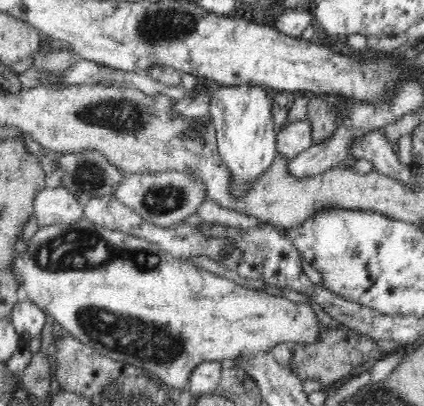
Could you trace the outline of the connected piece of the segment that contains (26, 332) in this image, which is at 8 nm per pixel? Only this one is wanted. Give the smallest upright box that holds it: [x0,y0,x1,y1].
[11,300,46,344]

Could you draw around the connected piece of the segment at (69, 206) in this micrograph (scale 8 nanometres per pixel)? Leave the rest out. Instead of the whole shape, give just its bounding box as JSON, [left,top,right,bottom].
[33,182,84,227]

